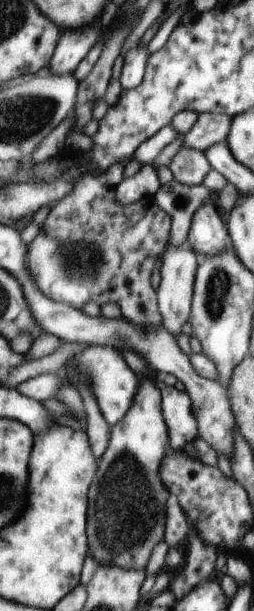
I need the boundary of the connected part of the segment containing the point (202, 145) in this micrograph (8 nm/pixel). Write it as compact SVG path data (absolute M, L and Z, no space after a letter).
M204 112L186 134L182 136L182 147L203 152L212 144L225 140L229 131L231 117L226 114Z

